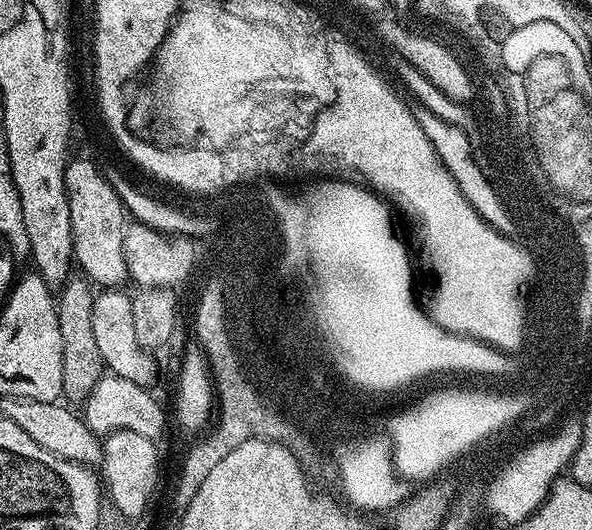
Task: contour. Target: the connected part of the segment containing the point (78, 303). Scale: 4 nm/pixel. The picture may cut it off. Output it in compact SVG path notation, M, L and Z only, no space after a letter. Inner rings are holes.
M72 275L57 293L55 310L61 327L61 383L63 397L68 402L83 403L105 373L105 366L93 336L93 303L96 294L91 293L91 289L93 290L92 282L86 277Z

